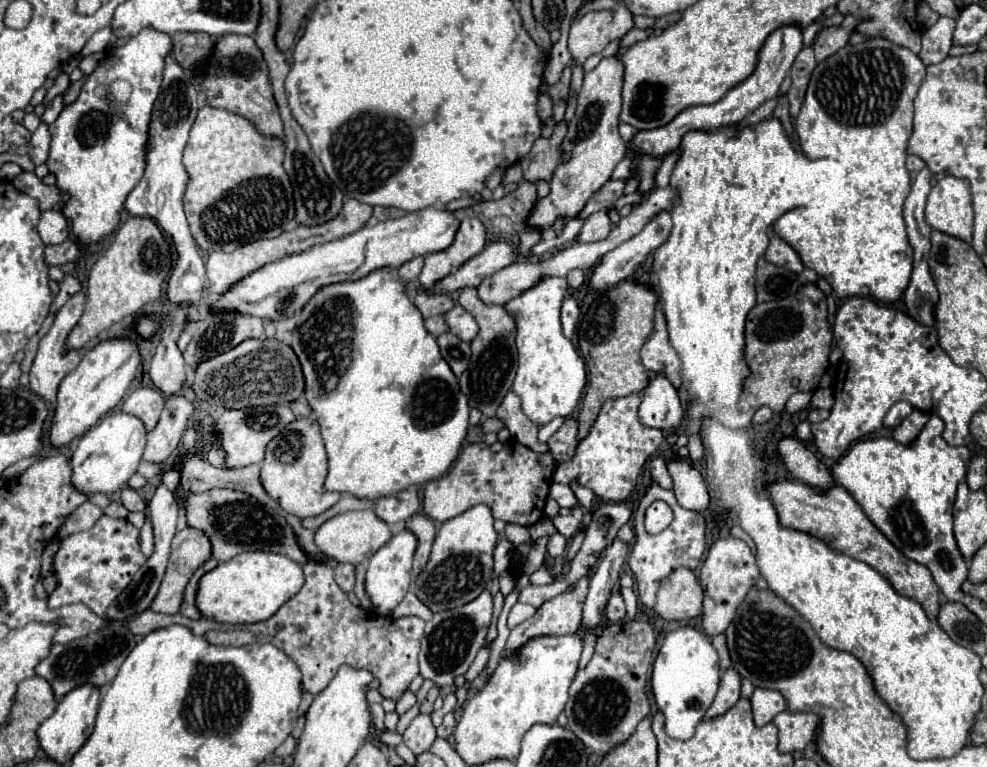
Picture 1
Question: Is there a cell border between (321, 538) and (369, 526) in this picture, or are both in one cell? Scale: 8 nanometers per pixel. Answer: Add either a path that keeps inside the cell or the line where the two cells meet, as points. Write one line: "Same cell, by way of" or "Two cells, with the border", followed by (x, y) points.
Same cell, by way of (346, 534)

